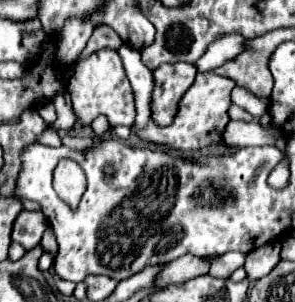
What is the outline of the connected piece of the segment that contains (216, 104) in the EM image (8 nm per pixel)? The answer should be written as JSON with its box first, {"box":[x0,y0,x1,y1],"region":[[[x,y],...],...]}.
{"box":[137,71,235,151],"region":[[[213,71],[199,73],[195,77],[195,83],[189,87],[189,91],[179,101],[179,113],[173,119],[173,123],[167,127],[159,127],[153,121],[149,121],[149,125],[145,129],[137,131],[139,137],[145,141],[151,141],[151,143],[157,143],[157,145],[167,145],[171,149],[179,149],[179,151],[199,151],[199,149],[213,145],[215,141],[221,139],[223,129],[229,123],[227,111],[231,105],[233,87],[235,87],[235,83],[229,77],[221,77]]]}

